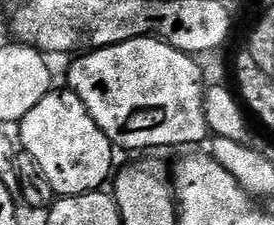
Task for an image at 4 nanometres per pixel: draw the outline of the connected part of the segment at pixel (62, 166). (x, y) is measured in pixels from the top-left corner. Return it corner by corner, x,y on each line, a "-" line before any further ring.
51,90
17,125
16,131
23,153
36,158
36,166
44,170
48,186
52,186
55,197
79,196
99,191
102,184
111,179
116,149
110,139
96,126
92,114
80,102
75,92

